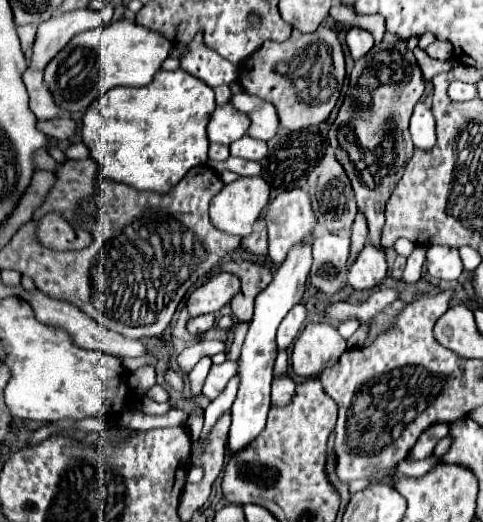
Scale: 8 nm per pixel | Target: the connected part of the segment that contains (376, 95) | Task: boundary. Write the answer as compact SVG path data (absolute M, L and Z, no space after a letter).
M387 31L379 45L355 61L349 77L349 93L329 129L329 145L349 175L357 207L367 217L369 243L377 247L381 247L379 231L385 223L385 203L393 187L399 183L405 163L409 163L413 155L409 117L423 91L425 79L413 57L413 51L407 49L403 39L397 39L397 35L389 35Z

